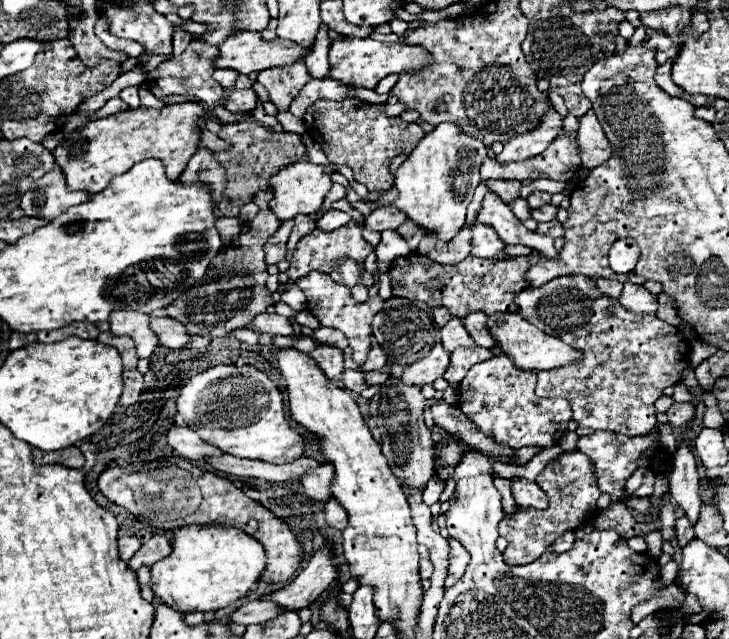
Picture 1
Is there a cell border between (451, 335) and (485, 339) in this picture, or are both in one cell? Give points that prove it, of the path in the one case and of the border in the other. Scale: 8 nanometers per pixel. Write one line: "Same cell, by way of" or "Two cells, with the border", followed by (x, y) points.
Two cells, with the border (462, 318), (464, 327), (467, 329), (468, 335), (472, 337), (472, 339), (474, 339), (475, 341), (475, 346)

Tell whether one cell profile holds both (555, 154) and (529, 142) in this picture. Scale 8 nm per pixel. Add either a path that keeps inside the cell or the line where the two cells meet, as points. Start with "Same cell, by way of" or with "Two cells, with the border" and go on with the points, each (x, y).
Two cells, with the border (497, 156), (501, 162), (523, 161), (524, 159), (535, 157), (546, 151), (550, 143), (562, 132)

